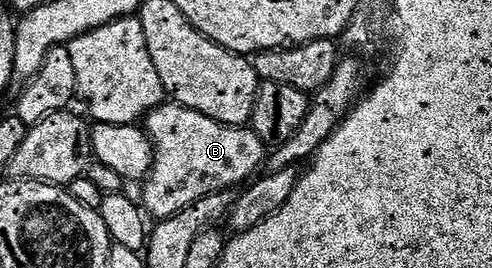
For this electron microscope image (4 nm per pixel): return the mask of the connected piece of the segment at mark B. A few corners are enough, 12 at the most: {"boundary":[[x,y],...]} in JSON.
{"boundary":[[179,104],[149,112],[156,220],[247,183],[266,158],[251,128]]}

